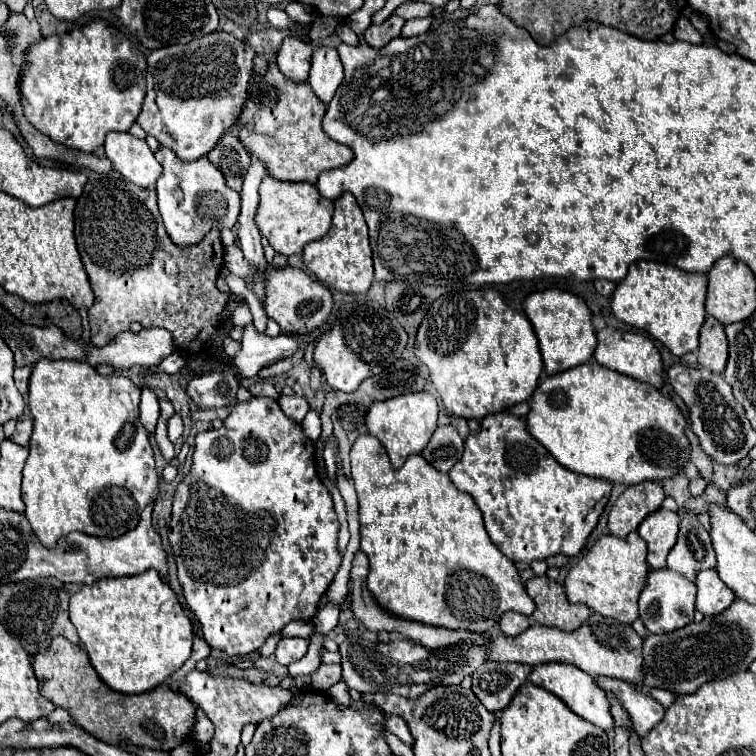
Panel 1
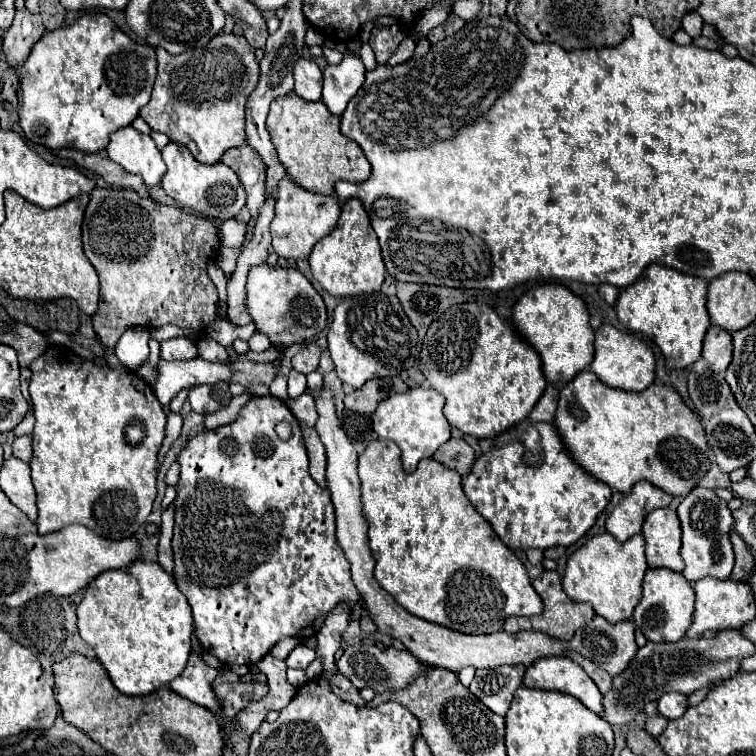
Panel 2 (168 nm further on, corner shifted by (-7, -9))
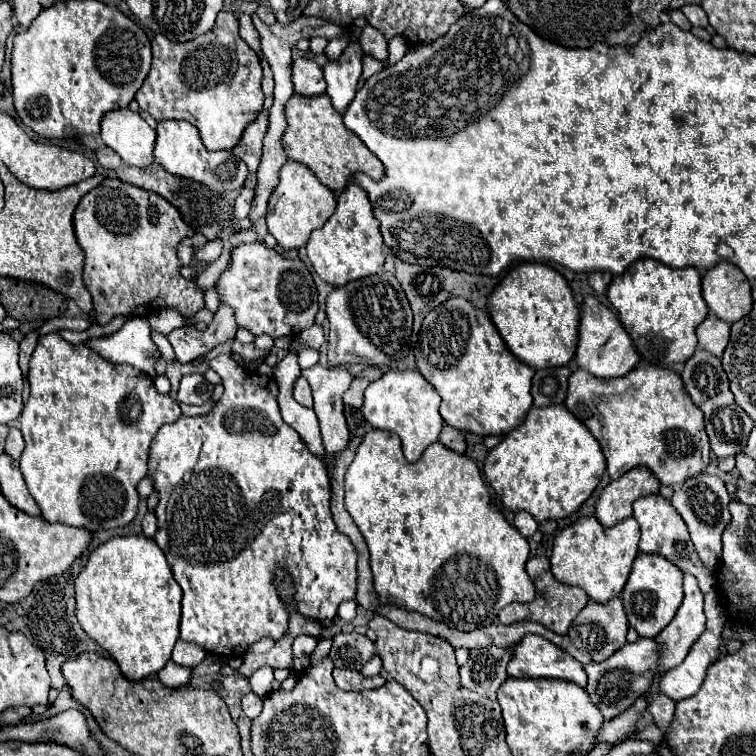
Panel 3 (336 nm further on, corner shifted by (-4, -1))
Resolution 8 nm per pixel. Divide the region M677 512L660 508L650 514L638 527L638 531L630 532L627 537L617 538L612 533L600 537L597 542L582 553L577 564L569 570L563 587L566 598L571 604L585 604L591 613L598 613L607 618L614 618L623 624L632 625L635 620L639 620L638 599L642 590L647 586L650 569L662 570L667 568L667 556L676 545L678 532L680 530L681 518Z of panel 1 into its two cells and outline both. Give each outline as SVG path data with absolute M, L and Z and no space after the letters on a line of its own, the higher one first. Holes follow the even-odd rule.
M660 508L650 514L638 527L638 534L646 541L650 569L667 568L667 556L676 545L681 518L677 512Z
M638 531L630 532L624 538L617 538L612 533L600 537L569 570L563 585L566 598L571 604L585 604L591 613L632 625L639 620L638 599L650 574L647 555L646 541Z

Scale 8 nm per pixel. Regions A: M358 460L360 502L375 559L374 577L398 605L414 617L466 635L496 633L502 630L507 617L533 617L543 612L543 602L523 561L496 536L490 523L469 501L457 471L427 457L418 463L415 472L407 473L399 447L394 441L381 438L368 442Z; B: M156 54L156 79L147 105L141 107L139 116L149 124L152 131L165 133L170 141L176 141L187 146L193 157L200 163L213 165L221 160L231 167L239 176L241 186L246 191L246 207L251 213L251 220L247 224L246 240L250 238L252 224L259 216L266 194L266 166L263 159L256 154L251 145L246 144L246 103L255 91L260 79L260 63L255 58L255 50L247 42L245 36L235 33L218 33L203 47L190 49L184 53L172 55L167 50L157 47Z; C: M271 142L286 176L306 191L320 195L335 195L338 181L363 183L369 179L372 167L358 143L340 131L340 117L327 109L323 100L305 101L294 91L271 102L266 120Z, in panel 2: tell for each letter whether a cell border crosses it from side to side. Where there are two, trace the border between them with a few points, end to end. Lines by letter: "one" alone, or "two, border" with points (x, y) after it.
A: one
B: two, border (245, 144), (233, 146), (221, 159)
C: one

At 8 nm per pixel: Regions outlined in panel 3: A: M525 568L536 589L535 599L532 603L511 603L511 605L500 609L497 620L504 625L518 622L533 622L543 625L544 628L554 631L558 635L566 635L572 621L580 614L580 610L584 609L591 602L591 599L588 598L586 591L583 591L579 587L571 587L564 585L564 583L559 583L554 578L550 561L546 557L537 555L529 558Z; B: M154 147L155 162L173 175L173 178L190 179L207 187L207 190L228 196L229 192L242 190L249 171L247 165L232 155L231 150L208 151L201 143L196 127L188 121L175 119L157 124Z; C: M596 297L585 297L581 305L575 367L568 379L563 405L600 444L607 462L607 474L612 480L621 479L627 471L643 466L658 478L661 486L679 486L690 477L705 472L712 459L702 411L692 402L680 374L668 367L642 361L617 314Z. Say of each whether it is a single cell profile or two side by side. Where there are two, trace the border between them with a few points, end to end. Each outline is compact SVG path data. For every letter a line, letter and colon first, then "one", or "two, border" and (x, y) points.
A: one
B: one
C: two, border (642, 361), (625, 376), (616, 378), (600, 378), (584, 368), (575, 367)

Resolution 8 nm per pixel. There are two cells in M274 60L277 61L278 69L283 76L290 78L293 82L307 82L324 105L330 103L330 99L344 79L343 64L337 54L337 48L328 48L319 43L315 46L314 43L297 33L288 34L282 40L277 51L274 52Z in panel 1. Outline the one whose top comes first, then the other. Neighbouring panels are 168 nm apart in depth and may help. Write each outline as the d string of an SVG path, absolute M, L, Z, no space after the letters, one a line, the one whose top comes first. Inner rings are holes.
M288 34L274 52L274 60L283 76L293 82L307 82L314 46L304 36Z
M316 44L311 56L307 84L324 105L330 103L342 79L344 79L343 64L337 54L337 48Z

